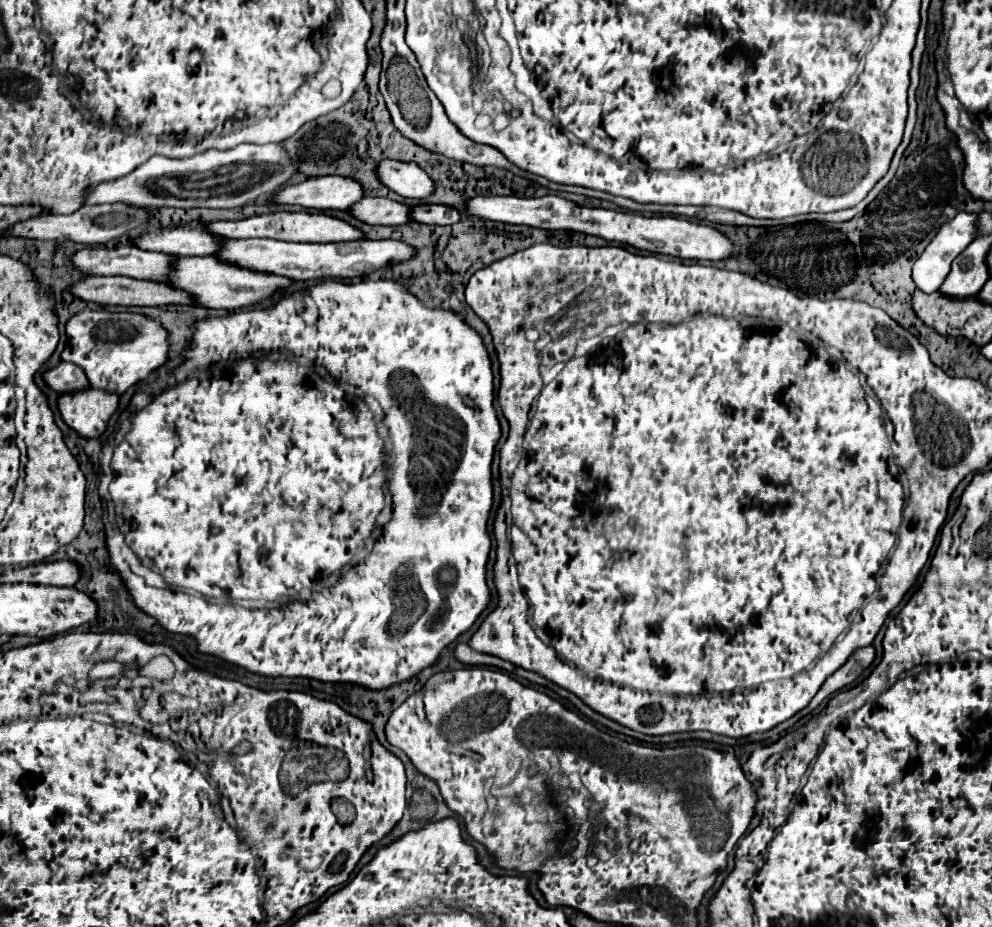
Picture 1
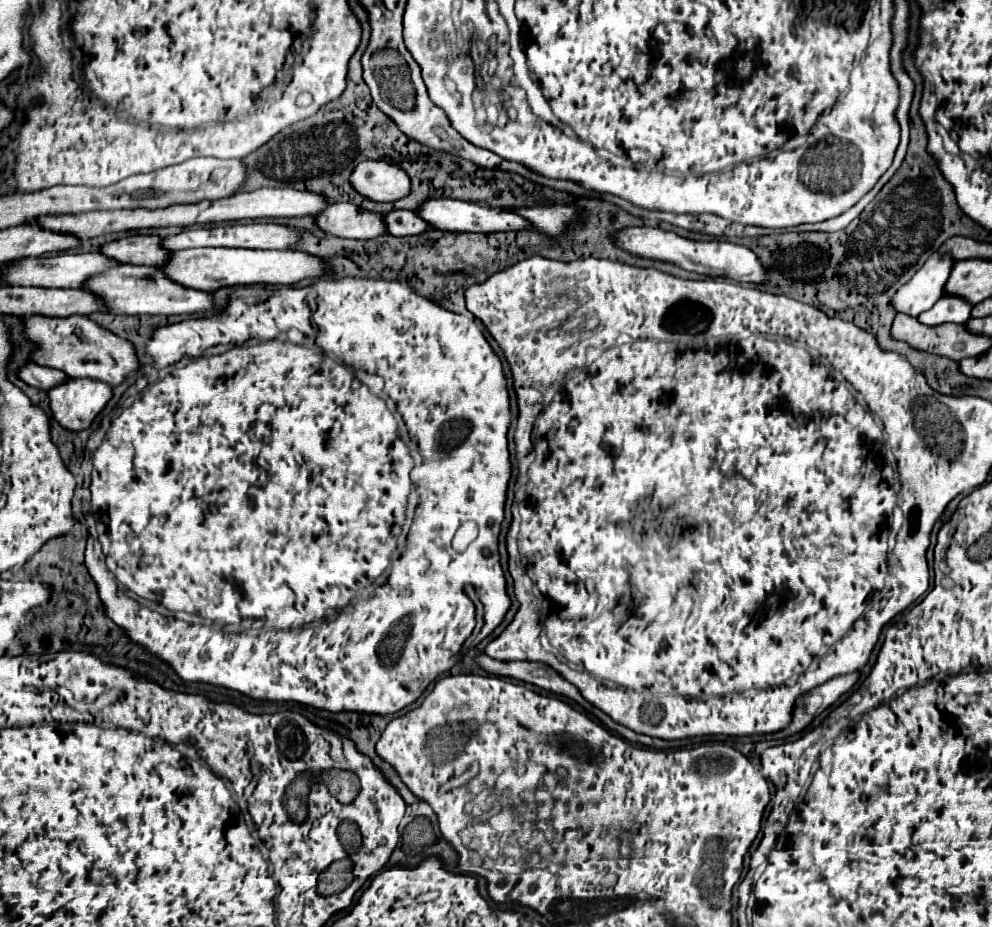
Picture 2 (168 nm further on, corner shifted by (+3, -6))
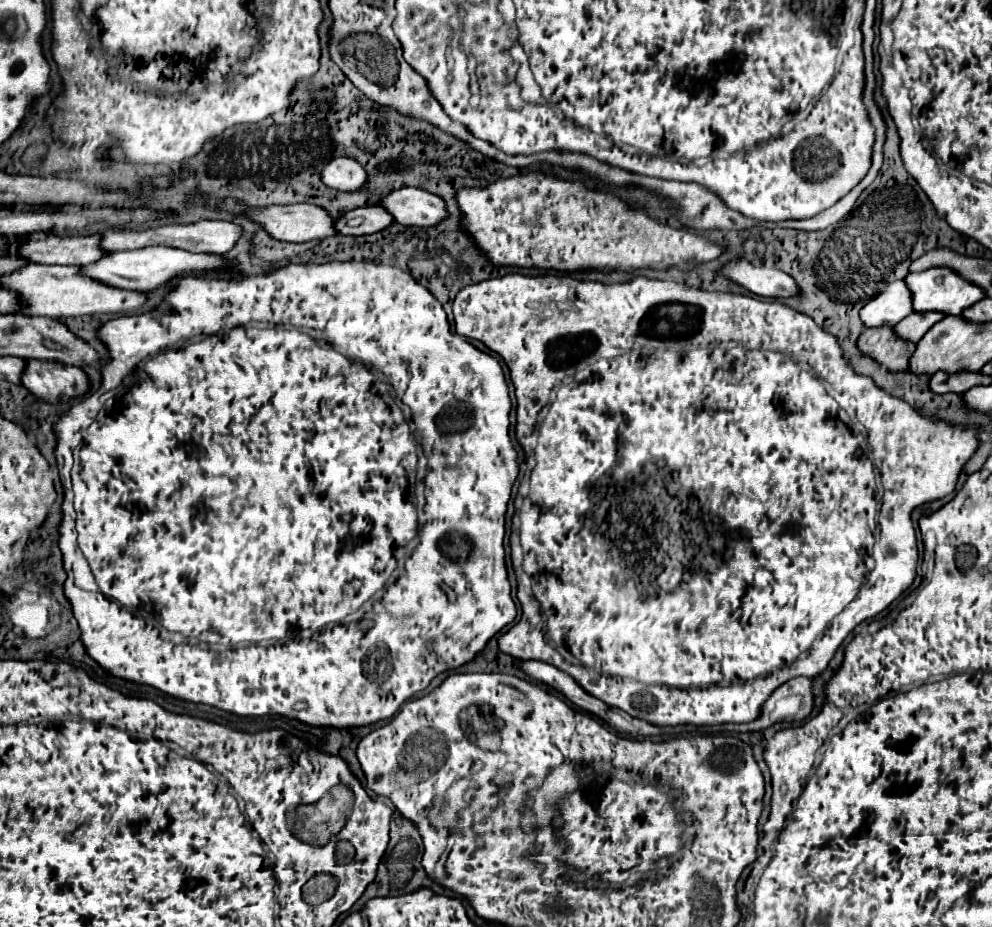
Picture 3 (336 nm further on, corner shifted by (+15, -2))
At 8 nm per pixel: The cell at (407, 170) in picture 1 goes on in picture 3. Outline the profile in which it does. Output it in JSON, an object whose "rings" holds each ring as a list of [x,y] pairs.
{"rings":[[[346,156],[334,158],[332,162],[328,162],[320,172],[320,178],[328,188],[334,188],[340,192],[360,190],[368,180],[366,170],[354,158],[346,158]]]}

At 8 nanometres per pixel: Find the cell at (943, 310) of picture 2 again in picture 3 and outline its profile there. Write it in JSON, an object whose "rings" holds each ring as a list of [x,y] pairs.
{"rings":[[[910,314],[894,326],[894,334],[906,342],[920,342],[920,338],[944,318],[944,314]]]}

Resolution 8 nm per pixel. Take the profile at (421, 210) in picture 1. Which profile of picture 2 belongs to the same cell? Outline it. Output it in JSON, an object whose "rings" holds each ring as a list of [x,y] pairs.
{"rings":[[[394,210],[394,212],[386,214],[384,220],[386,220],[388,234],[392,234],[392,236],[414,236],[414,234],[422,234],[428,228],[432,228],[414,210]]]}

